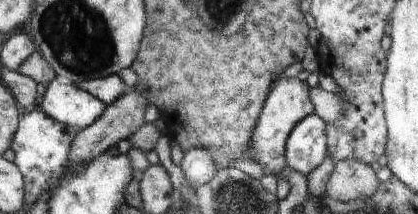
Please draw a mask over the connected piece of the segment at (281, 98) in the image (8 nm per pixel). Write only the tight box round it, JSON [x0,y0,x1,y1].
[249,77,314,175]

